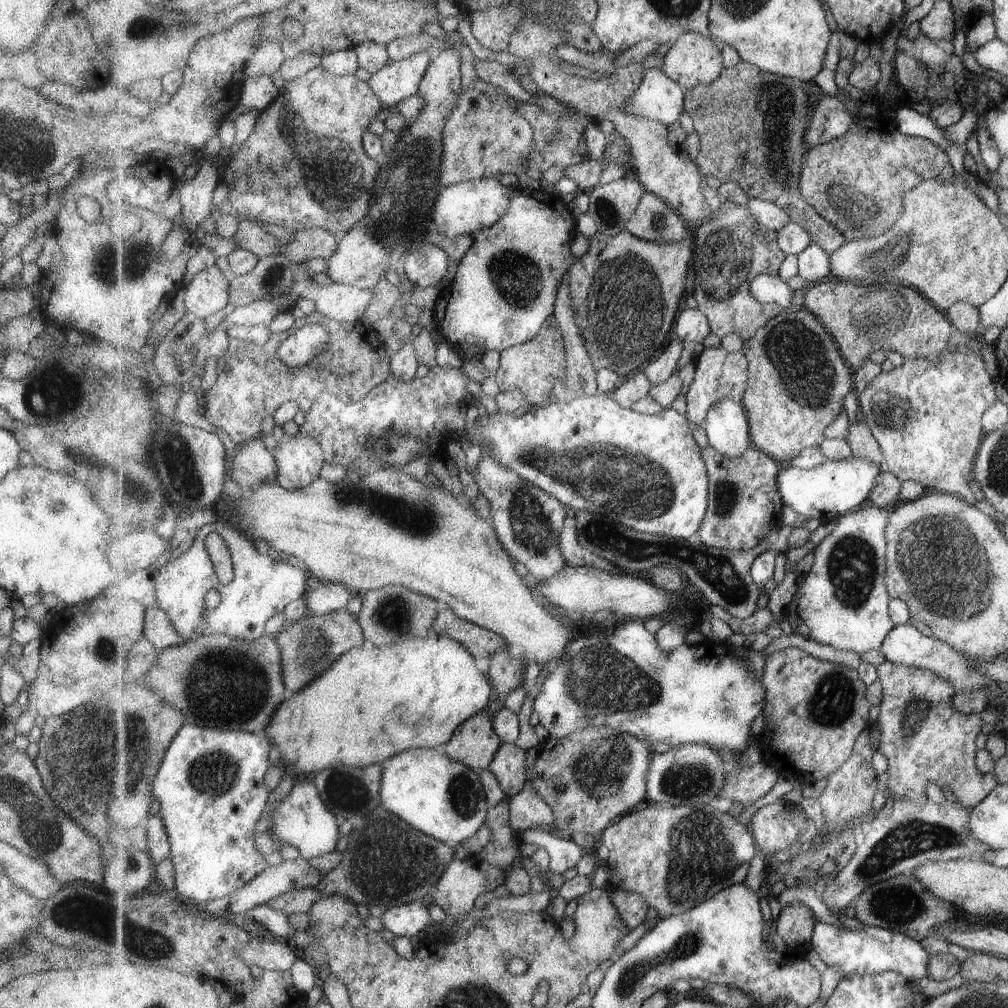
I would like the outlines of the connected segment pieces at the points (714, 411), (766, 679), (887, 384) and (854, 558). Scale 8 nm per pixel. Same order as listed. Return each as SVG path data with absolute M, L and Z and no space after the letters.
M723 399L710 410L704 430L709 446L721 451L725 456L740 457L747 449L753 448L746 408L733 399Z
M799 647L784 648L783 650L774 652L768 656L766 669L763 673L763 682L764 687L767 689L763 712L765 729L767 729L765 738L767 738L767 740L759 740L759 744L761 744L761 748L763 748L763 760L765 760L765 762L771 762L773 768L777 768L777 770L783 774L783 777L798 778L801 783L809 783L811 781L821 780L821 778L828 778L852 758L854 746L859 735L872 725L869 722L869 710L871 710L872 704L869 702L866 693L868 686L865 684L864 680L861 680L860 674L847 665L821 660Z
M974 339L971 341L968 346L971 348L970 354L964 354L963 352L957 352L953 348L947 350L943 355L942 358L939 361L930 361L927 359L917 359L912 361L911 359L906 359L904 364L901 367L895 367L891 372L889 373L883 373L879 375L862 393L857 394L858 399L858 417L860 417L862 420L865 420L865 422L870 426L871 432L875 435L875 438L879 441L879 444L881 445L884 457L886 458L886 462L881 465L883 470L885 471L891 471L893 474L896 474L905 484L911 483L911 482L920 482L925 488L927 488L927 491L939 491L942 493L949 493L952 495L959 495L962 497L964 501L968 501L970 504L974 503L973 499L973 490L969 489L969 481L973 478L974 474L974 464L976 462L976 458L978 455L978 452L980 450L977 450L979 446L981 446L981 442L983 442L983 436L986 436L987 434L983 434L983 414L991 408L995 402L997 402L997 392L995 392L995 381L996 379L994 377L991 377L991 374L987 372L987 368L985 368L985 362L983 362L983 358L977 354L977 352L973 352L972 349L972 343L974 342Z
M866 504L839 516L839 524L814 548L812 568L799 579L795 598L785 615L795 634L840 651L863 654L869 650L882 648L889 632L897 625L890 612L892 598L885 584L885 568L888 568L886 528L892 511L891 506L878 507L875 504Z

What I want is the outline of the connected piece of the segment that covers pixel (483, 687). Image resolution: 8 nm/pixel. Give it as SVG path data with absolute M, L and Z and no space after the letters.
M415 638L385 648L353 647L337 664L309 688L290 693L273 715L265 733L281 754L287 772L319 774L339 764L367 768L381 764L407 748L435 749L449 742L465 721L487 708L491 700L491 682L475 666L475 657L455 639Z

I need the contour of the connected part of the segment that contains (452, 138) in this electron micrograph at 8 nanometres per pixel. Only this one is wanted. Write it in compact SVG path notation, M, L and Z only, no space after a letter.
M478 80L473 88L459 94L457 106L444 128L444 155L440 168L442 187L467 182L468 180L488 179L501 174L517 174L527 170L528 156L535 146L535 132L527 120L516 111L515 100L501 87L494 87L483 80Z

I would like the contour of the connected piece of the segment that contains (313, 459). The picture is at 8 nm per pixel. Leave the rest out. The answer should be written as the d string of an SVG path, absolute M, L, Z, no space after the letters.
M303 438L303 440L293 440L288 442L288 439L283 439L283 444L277 450L277 464L279 464L279 483L285 484L285 488L289 490L301 490L308 487L316 478L319 478L323 466L325 466L325 458L323 458L323 450L321 446L312 438Z

